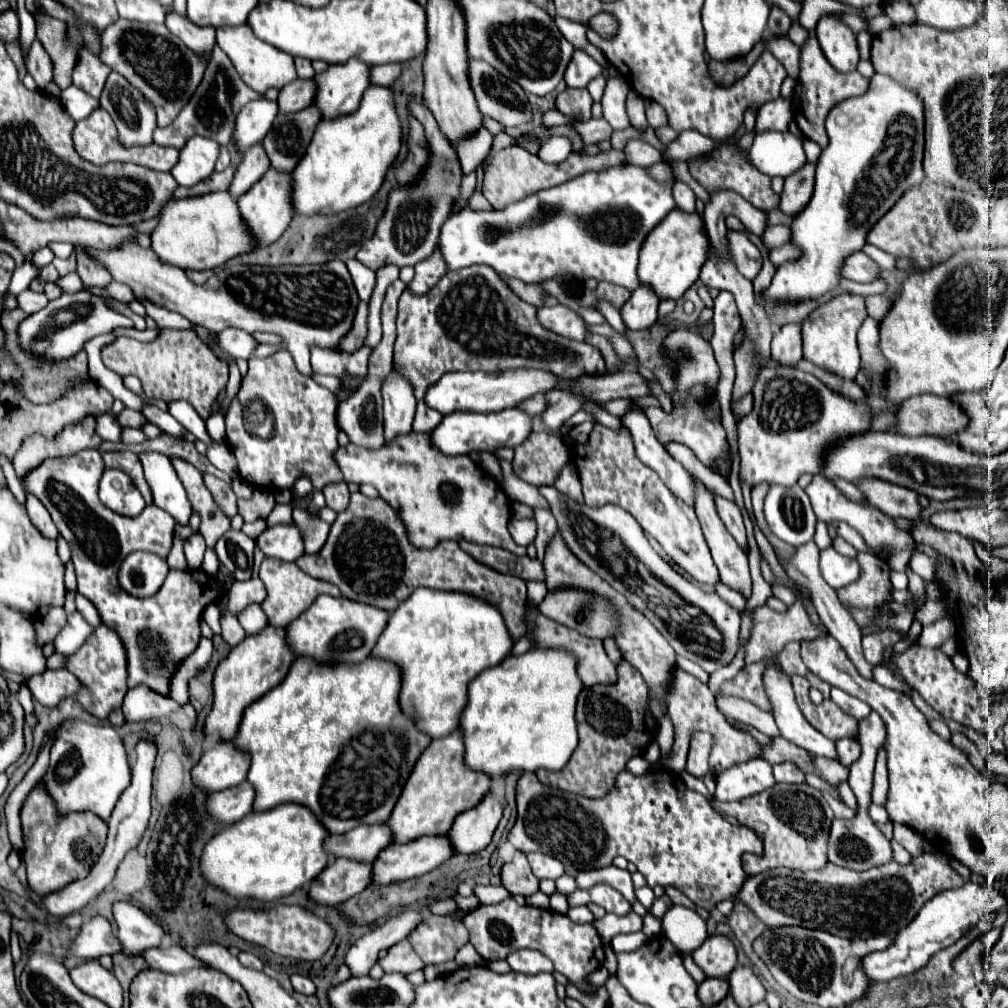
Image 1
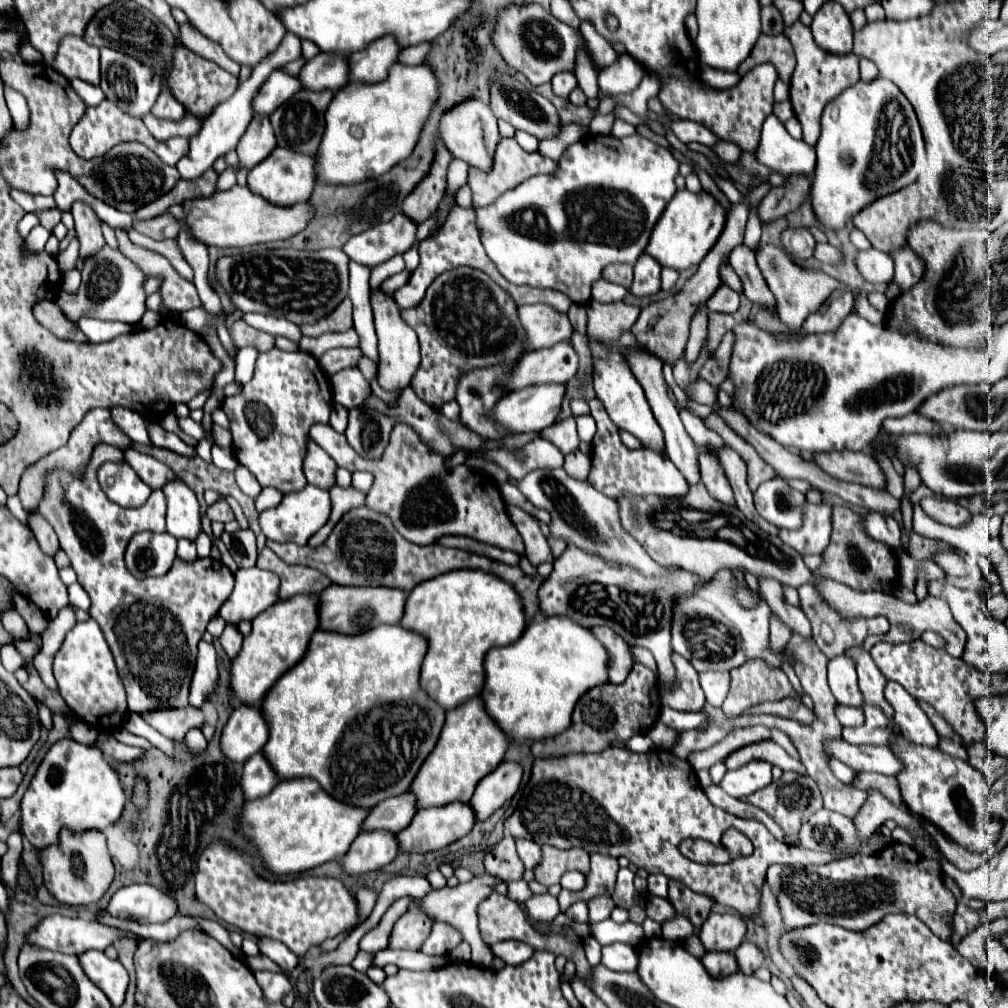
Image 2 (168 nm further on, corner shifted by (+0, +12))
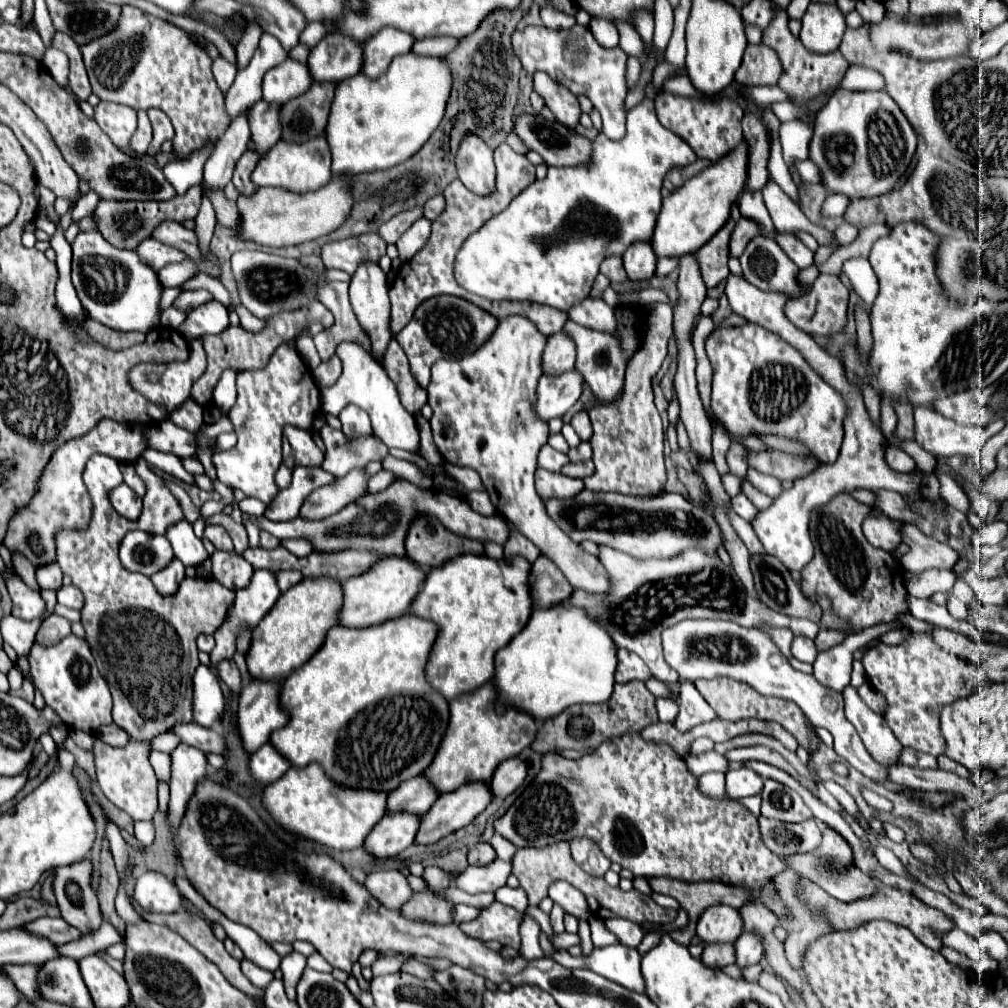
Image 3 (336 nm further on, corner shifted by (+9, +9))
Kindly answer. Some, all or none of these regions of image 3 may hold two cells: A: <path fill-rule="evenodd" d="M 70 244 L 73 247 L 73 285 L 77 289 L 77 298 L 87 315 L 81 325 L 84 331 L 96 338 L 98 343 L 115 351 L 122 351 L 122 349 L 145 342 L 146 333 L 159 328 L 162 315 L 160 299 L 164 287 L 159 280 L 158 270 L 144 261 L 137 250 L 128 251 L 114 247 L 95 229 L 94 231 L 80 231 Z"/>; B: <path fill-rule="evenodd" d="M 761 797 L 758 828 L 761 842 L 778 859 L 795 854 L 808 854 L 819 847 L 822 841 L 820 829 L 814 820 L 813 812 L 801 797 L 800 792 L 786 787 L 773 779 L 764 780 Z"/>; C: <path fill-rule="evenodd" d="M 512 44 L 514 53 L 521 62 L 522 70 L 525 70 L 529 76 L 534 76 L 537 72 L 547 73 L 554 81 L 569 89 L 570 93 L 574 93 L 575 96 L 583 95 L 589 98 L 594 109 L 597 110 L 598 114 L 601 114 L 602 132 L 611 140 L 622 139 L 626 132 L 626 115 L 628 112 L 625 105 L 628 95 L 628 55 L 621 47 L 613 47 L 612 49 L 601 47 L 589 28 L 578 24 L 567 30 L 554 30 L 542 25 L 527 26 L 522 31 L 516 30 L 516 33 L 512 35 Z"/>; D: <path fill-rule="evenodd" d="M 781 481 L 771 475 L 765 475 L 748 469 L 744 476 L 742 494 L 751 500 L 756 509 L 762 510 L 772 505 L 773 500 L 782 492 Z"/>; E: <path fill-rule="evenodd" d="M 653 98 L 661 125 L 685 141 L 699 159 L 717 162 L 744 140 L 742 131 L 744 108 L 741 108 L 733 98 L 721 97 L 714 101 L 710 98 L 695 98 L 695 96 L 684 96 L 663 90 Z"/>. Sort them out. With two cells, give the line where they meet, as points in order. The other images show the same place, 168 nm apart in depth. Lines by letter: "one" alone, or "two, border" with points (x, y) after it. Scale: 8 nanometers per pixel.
A: two, border (87, 317), (92, 317), (113, 329), (140, 331), (145, 334)
B: two, border (759, 814), (785, 821), (802, 821), (809, 817), (813, 818)
C: one
D: two, border (744, 480), (759, 491), (773, 499)
E: one

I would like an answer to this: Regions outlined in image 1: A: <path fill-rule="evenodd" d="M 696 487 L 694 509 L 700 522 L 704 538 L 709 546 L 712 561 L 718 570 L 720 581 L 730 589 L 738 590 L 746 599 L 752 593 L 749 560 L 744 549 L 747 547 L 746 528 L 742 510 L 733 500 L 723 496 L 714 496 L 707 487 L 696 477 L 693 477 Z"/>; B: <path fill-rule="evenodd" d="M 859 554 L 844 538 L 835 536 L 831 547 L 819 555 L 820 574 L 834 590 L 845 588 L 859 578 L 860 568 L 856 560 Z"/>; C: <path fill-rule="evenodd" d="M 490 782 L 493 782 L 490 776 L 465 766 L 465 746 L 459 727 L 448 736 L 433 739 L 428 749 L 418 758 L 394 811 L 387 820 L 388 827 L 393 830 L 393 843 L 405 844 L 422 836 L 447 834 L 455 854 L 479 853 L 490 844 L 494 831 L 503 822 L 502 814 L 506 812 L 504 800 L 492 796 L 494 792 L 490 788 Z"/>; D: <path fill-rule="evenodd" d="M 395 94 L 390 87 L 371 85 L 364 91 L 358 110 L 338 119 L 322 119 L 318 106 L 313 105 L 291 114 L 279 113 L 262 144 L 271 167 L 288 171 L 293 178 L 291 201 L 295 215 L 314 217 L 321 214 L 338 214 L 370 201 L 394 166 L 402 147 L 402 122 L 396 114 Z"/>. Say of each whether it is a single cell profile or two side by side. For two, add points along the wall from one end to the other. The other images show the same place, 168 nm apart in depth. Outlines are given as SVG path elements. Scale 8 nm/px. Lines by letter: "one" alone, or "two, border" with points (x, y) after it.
A: two, border (714, 496), (713, 502), (717, 516), (725, 529), (743, 550)
B: two, border (830, 547), (833, 547), (846, 557), (855, 559)
C: two, border (491, 792), (489, 791), (472, 808), (463, 811), (452, 822), (447, 833)
D: two, border (323, 119), (315, 126), (304, 155), (291, 172)

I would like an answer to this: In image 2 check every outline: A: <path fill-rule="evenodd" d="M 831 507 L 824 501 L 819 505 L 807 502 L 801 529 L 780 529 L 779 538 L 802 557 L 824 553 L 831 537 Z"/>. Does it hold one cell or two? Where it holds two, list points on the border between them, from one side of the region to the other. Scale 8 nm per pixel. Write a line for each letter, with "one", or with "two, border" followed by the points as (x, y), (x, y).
A: one

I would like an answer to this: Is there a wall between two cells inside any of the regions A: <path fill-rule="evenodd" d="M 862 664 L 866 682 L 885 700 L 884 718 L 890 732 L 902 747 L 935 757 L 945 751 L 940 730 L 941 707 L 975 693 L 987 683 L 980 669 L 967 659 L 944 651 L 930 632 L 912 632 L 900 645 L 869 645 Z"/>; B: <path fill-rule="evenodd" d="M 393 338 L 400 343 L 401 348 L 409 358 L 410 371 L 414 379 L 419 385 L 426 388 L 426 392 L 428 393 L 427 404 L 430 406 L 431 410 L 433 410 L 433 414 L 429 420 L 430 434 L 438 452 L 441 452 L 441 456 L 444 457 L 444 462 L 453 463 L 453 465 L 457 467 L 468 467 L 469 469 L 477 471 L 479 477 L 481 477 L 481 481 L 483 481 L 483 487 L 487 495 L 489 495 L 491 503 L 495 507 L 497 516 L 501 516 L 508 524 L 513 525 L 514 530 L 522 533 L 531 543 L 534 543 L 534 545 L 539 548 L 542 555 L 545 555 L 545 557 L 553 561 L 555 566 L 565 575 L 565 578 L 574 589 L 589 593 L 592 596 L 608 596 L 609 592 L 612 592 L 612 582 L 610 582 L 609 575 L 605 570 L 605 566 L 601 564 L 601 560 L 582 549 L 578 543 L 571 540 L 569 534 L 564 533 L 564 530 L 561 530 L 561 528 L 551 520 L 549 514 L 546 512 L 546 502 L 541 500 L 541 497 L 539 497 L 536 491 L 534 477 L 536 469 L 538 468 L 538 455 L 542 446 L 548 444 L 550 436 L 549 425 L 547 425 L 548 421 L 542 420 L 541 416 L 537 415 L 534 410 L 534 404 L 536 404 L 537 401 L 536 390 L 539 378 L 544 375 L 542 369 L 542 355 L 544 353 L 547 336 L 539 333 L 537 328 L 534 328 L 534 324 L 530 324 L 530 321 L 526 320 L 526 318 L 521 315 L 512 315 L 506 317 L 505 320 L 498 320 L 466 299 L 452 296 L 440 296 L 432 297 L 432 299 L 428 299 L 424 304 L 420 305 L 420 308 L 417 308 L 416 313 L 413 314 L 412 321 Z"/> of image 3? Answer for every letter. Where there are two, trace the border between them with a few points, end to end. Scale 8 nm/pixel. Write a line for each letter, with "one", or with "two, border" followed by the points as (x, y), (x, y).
A: one
B: two, border (498, 320), (488, 337), (469, 354), (456, 359), (439, 358), (430, 367), (427, 387)

